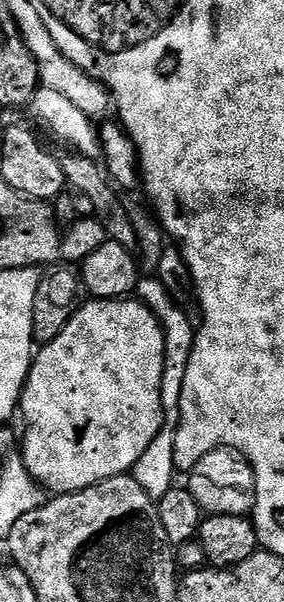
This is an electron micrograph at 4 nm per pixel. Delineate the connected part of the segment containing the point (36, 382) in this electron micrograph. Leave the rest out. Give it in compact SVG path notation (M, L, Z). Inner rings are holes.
M90 299L78 310L78 314L64 327L64 331L50 345L37 350L30 366L30 377L22 392L20 402L21 416L26 416L26 437L21 442L22 461L27 472L44 490L51 494L75 493L81 489L92 487L96 483L106 481L110 477L120 477L131 472L134 464L144 455L149 444L156 439L162 429L163 411L161 403L161 380L164 376L165 335L156 315L148 306L137 299L119 299L116 301L100 301Z

